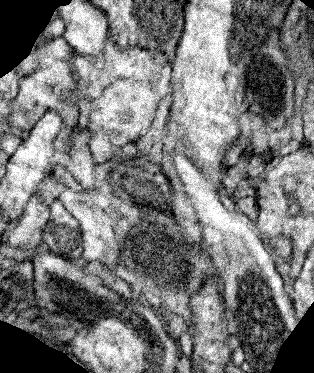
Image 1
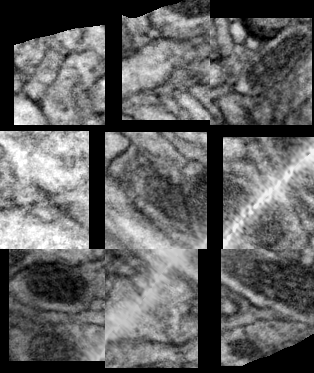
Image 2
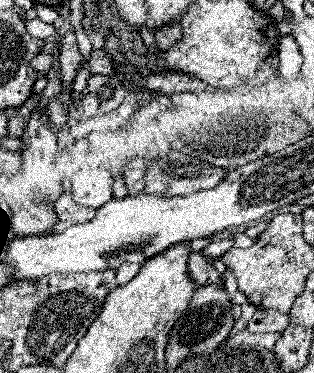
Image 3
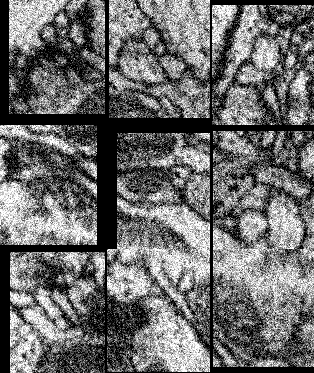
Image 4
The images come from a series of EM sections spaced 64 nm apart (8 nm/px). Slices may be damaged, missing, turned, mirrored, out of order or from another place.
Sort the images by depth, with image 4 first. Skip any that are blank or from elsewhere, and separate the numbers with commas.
4, 3, 2, 1

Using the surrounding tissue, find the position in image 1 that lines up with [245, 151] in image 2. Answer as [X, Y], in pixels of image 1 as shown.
[96, 262]

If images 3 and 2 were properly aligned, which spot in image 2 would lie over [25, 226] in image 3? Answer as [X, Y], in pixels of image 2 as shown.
[50, 102]

